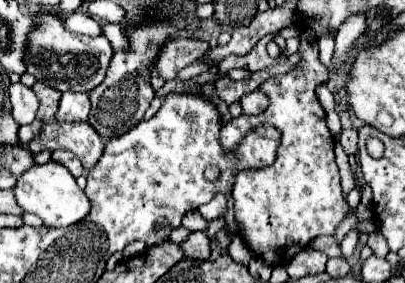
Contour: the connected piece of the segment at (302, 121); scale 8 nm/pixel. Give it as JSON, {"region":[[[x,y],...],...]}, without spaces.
{"region":[[[308,31],[300,33],[300,53],[300,71],[294,69],[286,75],[270,77],[260,85],[260,91],[270,99],[264,113],[234,117],[220,131],[220,145],[224,145],[226,151],[238,147],[240,141],[262,123],[270,123],[280,131],[274,165],[238,171],[232,191],[240,237],[258,259],[272,267],[292,261],[316,237],[334,235],[336,227],[354,213],[342,197],[338,165],[334,161],[334,137],[326,127],[326,113],[314,95],[316,85],[328,79],[328,69],[318,61],[318,41]]]}

